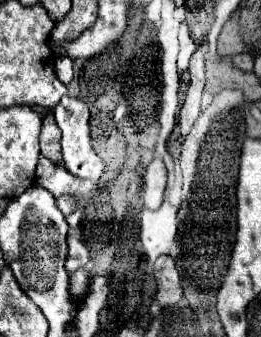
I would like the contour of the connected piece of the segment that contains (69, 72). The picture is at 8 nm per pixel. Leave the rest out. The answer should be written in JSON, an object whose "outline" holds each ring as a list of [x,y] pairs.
{"outline":[[[59,58],[57,60],[57,78],[61,82],[73,80],[73,60],[71,58]]]}

